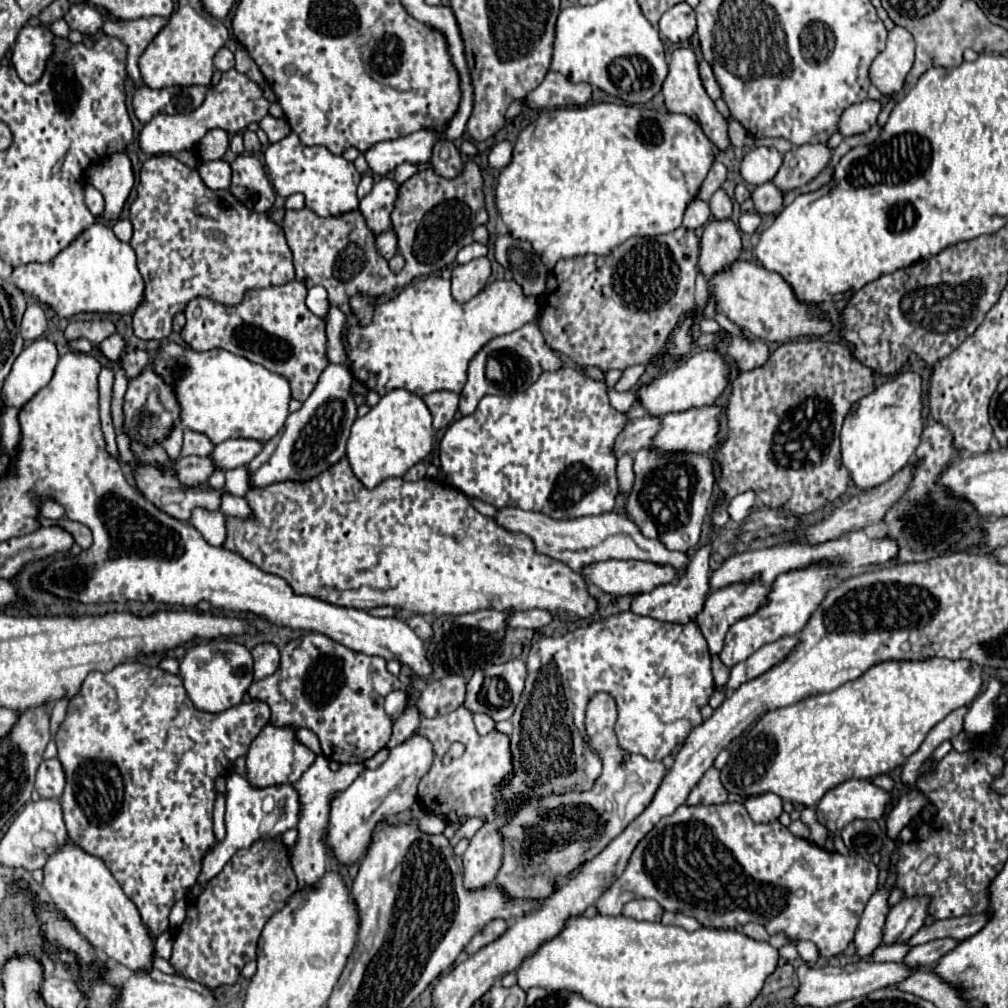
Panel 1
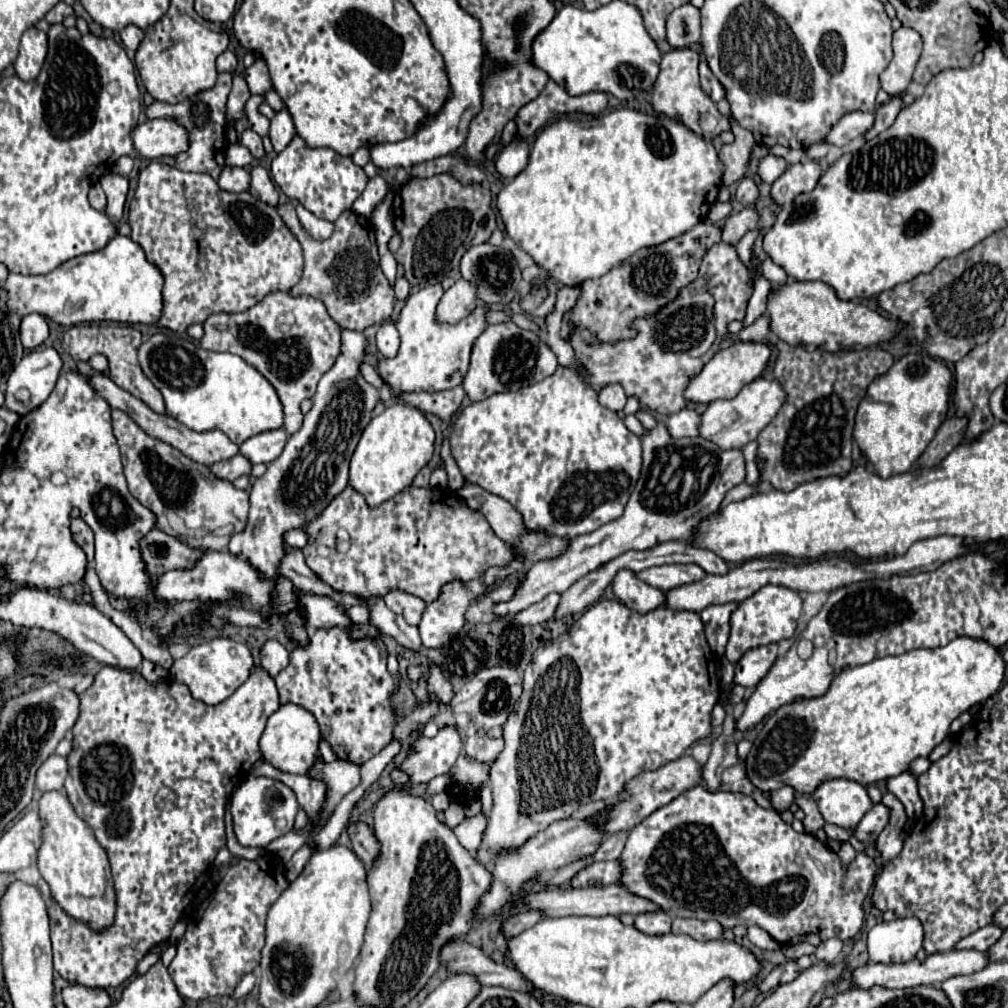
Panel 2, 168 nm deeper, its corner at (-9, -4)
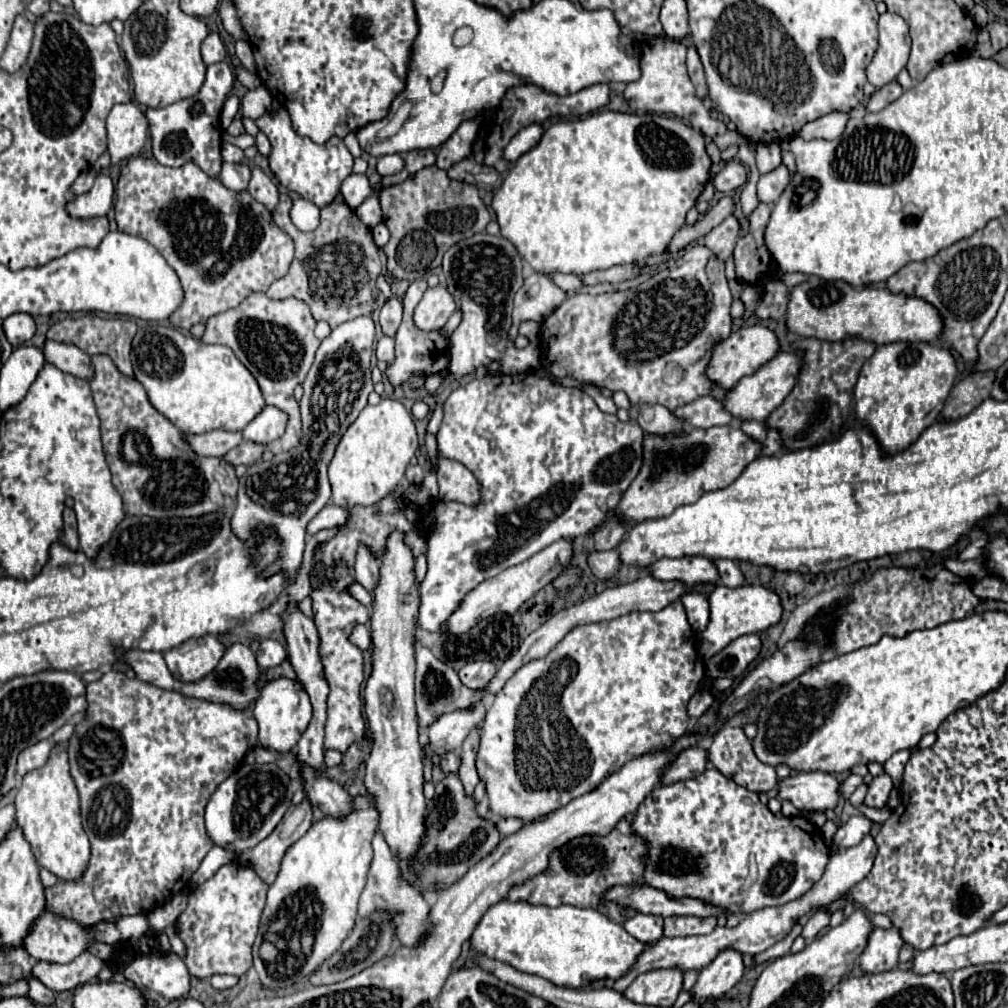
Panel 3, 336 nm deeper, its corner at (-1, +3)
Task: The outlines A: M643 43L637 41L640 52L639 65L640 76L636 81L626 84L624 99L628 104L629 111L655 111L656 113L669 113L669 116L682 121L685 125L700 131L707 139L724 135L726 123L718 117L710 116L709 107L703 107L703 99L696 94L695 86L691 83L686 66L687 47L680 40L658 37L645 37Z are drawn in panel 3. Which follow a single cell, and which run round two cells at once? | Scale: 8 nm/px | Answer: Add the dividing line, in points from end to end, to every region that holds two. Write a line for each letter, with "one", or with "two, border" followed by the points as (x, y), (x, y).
A: one

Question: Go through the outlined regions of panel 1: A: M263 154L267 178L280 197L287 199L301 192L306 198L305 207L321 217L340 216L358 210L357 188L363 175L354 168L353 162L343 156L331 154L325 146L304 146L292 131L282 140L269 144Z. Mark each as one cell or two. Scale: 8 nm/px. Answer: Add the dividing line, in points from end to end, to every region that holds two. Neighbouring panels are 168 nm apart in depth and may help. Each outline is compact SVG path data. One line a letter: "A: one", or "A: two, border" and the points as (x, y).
A: one

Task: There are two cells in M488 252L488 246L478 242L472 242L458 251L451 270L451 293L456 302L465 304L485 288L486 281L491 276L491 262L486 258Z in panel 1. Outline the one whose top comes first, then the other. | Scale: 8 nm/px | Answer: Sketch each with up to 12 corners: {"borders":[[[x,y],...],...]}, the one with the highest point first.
{"borders":[[[472,242],[458,251],[455,264],[486,257],[486,244]],[[488,258],[452,266],[451,293],[465,304],[491,276]]]}

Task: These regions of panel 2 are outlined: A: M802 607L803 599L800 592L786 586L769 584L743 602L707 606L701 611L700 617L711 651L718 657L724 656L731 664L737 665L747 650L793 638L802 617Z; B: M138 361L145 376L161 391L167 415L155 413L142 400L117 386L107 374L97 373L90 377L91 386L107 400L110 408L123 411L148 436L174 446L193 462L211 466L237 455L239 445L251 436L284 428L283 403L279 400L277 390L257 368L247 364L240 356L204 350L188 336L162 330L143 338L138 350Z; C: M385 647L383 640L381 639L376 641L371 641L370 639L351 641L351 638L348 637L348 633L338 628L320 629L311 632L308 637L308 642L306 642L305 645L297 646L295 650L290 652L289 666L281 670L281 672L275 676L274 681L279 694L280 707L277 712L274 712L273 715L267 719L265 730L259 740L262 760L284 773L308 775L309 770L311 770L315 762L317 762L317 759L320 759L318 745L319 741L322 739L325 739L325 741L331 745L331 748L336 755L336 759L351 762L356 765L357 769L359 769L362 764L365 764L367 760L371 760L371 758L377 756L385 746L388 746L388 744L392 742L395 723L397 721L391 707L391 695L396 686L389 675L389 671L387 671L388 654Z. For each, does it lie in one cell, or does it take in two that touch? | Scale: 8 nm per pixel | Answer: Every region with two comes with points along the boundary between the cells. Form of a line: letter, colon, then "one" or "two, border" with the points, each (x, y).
A: two, border (739, 603), (730, 614), (730, 629), (724, 649), (724, 656)
B: two, border (167, 415), (170, 415), (177, 422), (186, 425), (194, 431), (220, 429), (238, 445)
C: two, border (280, 705), (289, 702), (306, 709), (314, 717), (322, 738)

